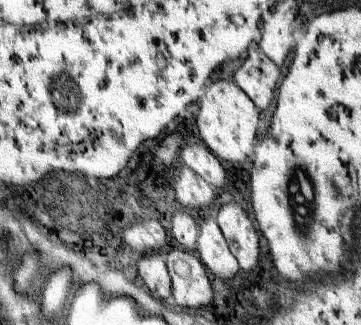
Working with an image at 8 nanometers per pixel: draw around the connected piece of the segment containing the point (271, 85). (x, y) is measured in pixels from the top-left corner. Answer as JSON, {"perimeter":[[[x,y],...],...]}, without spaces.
{"perimeter":[[[254,42],[254,46],[248,50],[248,58],[236,70],[234,82],[250,96],[260,110],[266,110],[274,100],[278,80],[278,66]]]}

